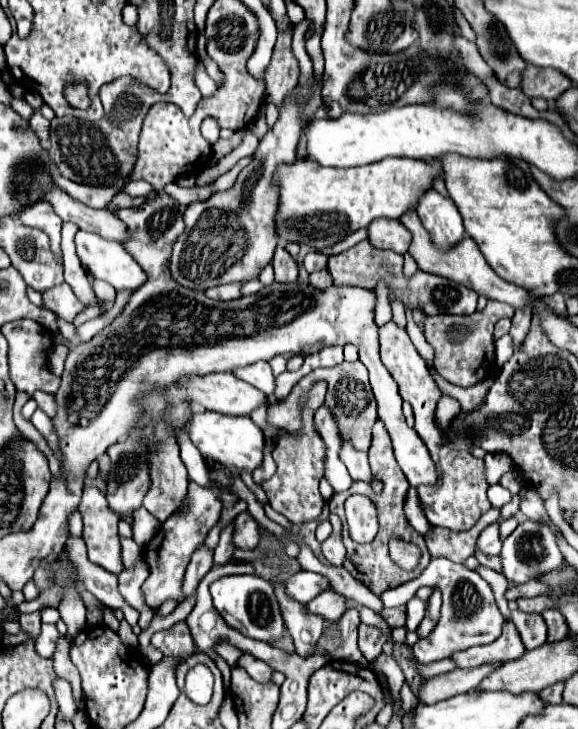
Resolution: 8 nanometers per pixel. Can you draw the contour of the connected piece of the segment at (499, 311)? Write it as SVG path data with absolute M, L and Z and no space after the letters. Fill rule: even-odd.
M489 300L485 310L473 312L469 316L427 316L425 318L425 338L435 348L435 370L455 386L475 386L485 380L495 368L495 344L493 344L493 326L503 316L513 316L513 308L503 302Z

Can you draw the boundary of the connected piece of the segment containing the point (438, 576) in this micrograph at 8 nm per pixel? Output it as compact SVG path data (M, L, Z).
M431 558L429 566L423 570L417 580L411 580L397 588L385 591L381 595L384 607L393 608L406 605L421 586L439 586L443 592L443 606L441 606L443 612L455 612L455 614L441 614L435 630L425 640L419 640L413 646L413 654L419 662L429 664L441 658L449 658L453 652L461 652L471 646L491 644L493 640L501 636L503 616L499 608L495 606L491 586L483 578L479 578L477 572L465 568L463 564L455 564L443 558Z

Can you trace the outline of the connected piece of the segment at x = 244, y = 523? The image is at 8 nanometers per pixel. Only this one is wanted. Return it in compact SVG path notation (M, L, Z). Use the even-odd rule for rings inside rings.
M241 512L235 518L233 542L239 544L239 548L243 548L243 550L253 550L253 548L257 548L259 540L261 540L261 532L259 532L257 520L249 512Z

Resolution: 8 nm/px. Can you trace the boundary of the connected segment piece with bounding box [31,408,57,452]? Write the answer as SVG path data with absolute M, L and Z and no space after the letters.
M37 408L35 410L35 414L31 416L31 424L45 436L45 440L49 442L49 446L51 446L51 450L55 452L55 448L57 448L57 436L53 434L53 428L51 428L51 418L47 418L47 414L41 410L41 408Z

